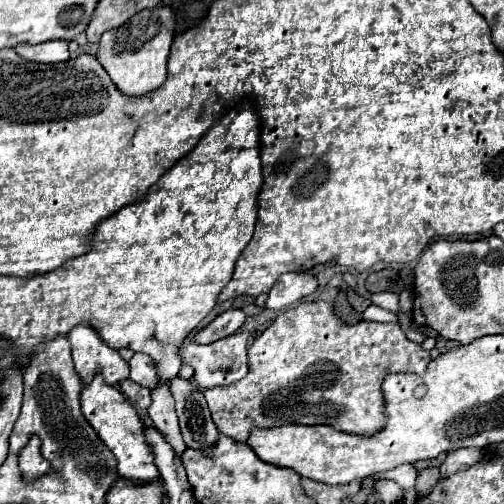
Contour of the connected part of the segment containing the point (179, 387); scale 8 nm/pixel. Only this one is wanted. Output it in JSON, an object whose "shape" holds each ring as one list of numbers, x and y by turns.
{"shape":[[181,376,171,378,169,386,171,386,171,394,175,398,175,408,177,408,179,426,181,426,185,444,193,450,207,454,207,450,211,450,211,446,215,446,215,442,219,438,219,430,211,420,203,392,195,390,193,382,185,380]]}

